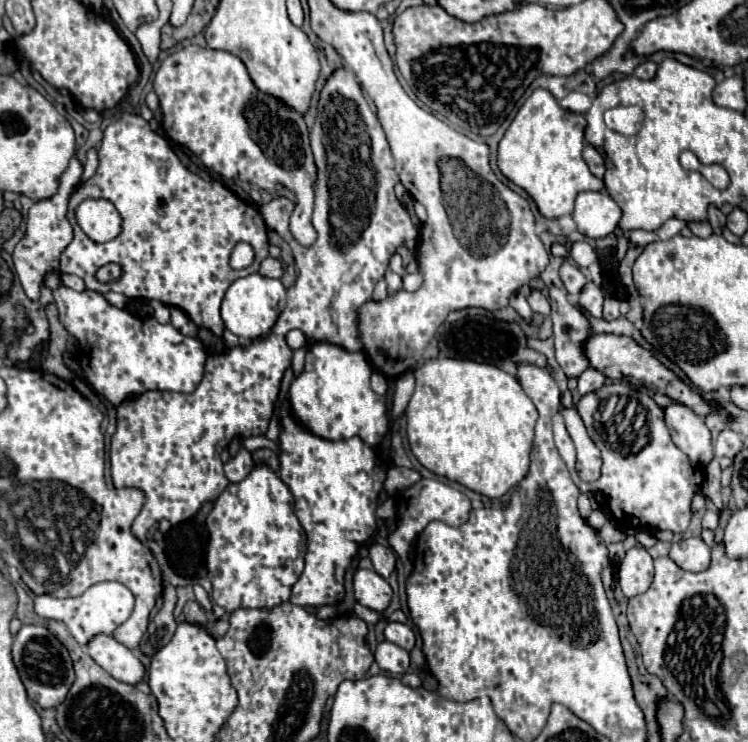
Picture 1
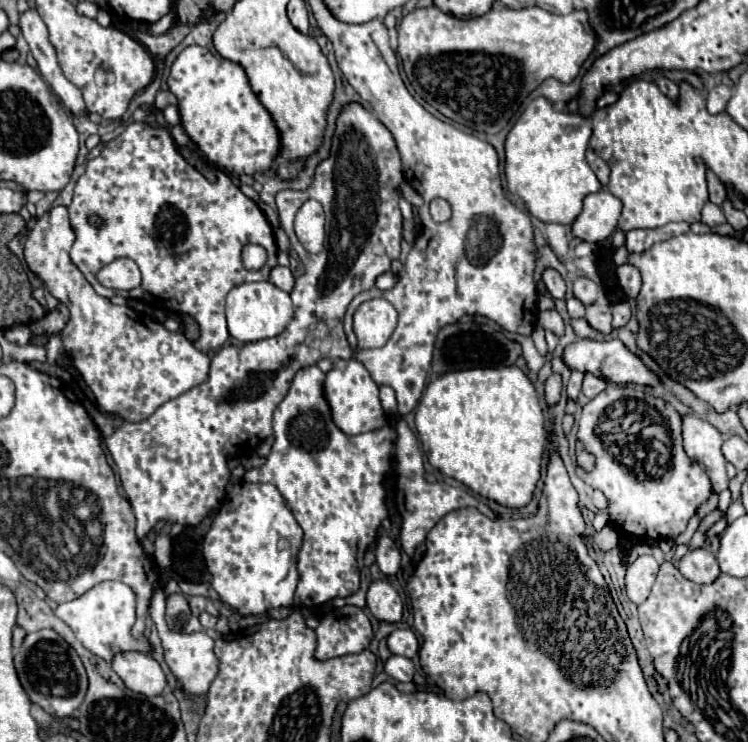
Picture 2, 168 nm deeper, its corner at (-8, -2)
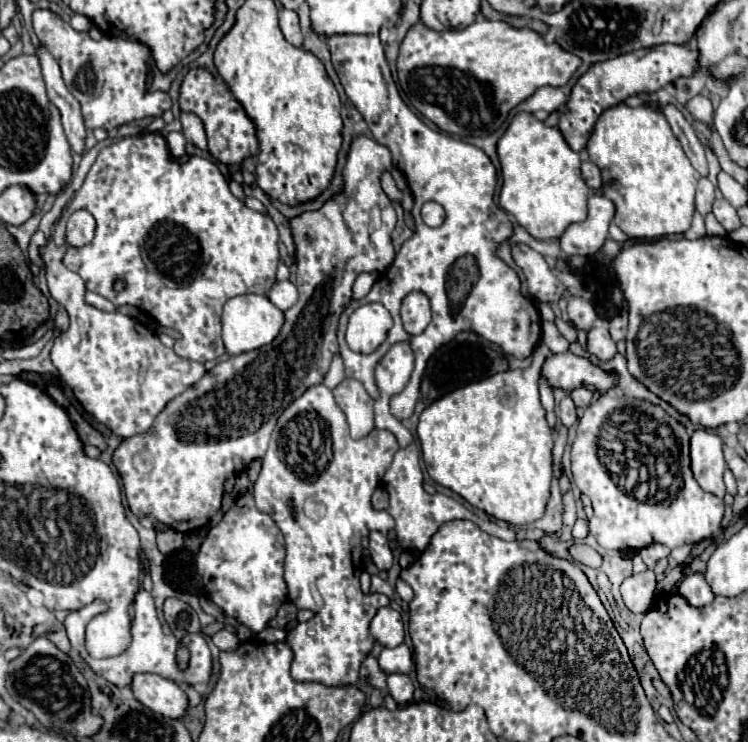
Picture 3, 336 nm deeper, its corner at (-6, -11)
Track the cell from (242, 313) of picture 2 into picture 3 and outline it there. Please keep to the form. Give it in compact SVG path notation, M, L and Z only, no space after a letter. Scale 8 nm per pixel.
M239 295L225 303L221 323L225 351L229 355L239 355L271 343L283 327L283 311L277 309L265 295Z

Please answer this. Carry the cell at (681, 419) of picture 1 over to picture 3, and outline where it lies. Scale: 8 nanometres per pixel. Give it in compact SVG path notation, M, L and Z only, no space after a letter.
M697 429L691 435L691 469L703 491L717 497L725 495L723 443L715 431Z

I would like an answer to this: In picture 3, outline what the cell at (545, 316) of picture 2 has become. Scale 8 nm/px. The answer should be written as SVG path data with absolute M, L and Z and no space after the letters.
M543 323L541 341L549 347L551 353L565 353L565 351L569 351L569 341L557 331L555 323Z

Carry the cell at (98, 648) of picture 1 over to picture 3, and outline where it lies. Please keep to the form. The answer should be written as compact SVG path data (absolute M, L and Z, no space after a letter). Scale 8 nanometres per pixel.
M141 673L133 677L131 683L133 697L141 701L145 707L149 707L153 713L159 713L169 719L183 719L189 707L189 699L185 691L159 675L153 673Z

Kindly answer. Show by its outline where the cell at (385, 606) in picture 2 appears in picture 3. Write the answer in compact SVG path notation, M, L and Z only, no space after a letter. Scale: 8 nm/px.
M381 607L381 611L377 611L377 615L371 621L371 635L383 647L401 645L405 639L405 627L403 627L401 615L391 607Z

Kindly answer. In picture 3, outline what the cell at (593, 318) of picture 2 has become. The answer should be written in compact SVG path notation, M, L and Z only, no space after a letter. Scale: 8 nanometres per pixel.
M599 321L599 323L593 327L593 331L587 333L587 339L589 339L589 343L587 343L589 353L595 355L595 357L597 357L599 361L603 361L603 363L611 361L613 355L617 353L615 341L611 339L605 321Z

